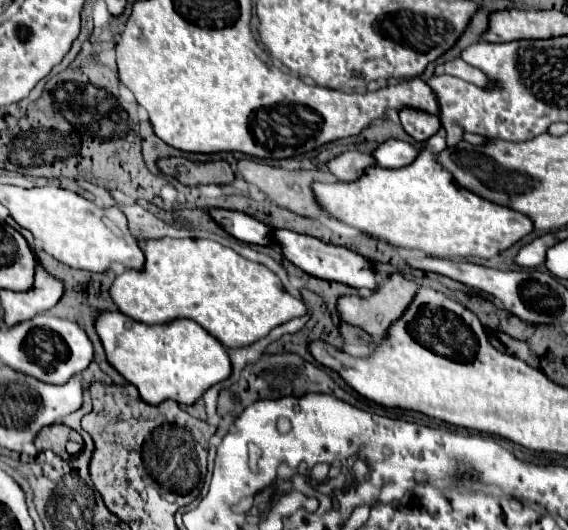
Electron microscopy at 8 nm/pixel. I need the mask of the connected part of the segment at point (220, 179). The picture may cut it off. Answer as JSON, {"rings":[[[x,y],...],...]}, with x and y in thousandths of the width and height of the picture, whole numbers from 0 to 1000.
{"rings":[[[294,296],[294,300],[283,300],[276,311],[290,330],[301,330],[322,349],[336,349],[336,353],[368,349],[368,345],[400,349],[414,338],[410,319],[396,304],[343,308],[326,296]]]}

